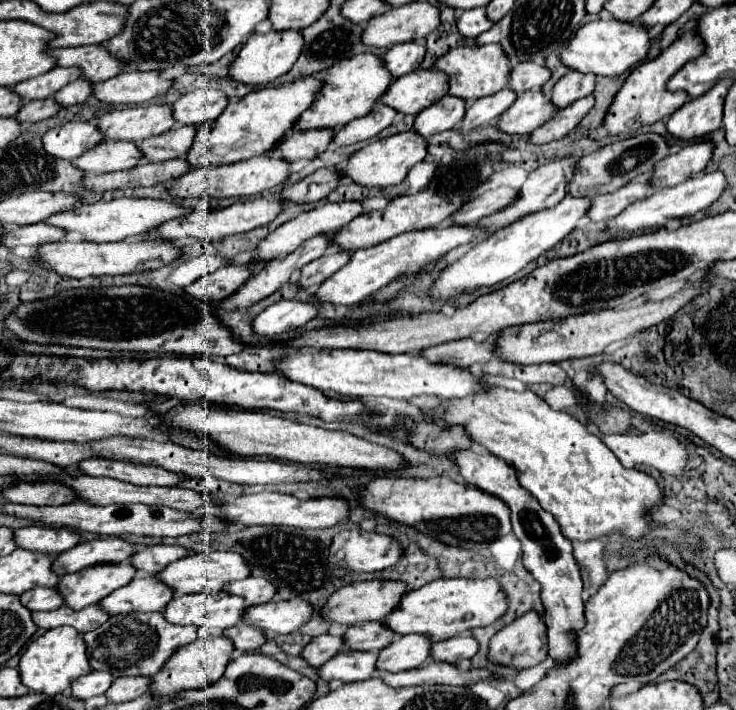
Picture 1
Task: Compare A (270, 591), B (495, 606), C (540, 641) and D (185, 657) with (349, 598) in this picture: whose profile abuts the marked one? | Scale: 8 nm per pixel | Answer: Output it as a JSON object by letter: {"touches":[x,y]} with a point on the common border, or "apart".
{"A":"apart","B":{"touches":[398,606]},"C":"apart","D":"apart"}

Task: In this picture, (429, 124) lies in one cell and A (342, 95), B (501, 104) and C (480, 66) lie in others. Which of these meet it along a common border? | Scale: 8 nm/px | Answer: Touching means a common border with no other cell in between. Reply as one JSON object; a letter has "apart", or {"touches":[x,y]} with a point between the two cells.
{"A":"apart","B":{"touches":[463,117]},"C":{"touches":[457,96]}}

